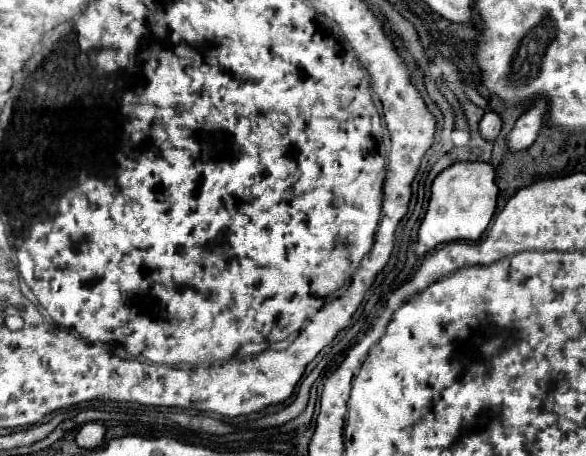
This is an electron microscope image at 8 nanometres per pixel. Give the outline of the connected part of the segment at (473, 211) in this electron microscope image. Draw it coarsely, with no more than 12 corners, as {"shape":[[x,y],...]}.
{"shape":[[455,162],[431,186],[415,254],[475,242],[497,204],[487,162]]}

